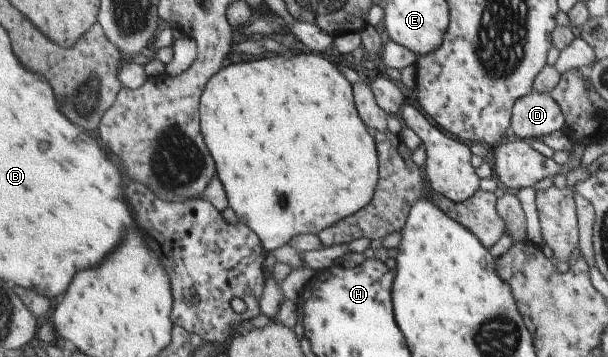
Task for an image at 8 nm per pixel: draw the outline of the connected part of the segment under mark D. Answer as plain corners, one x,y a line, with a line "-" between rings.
533,91
514,105
510,134
531,141
560,132
565,124
565,113
553,94

